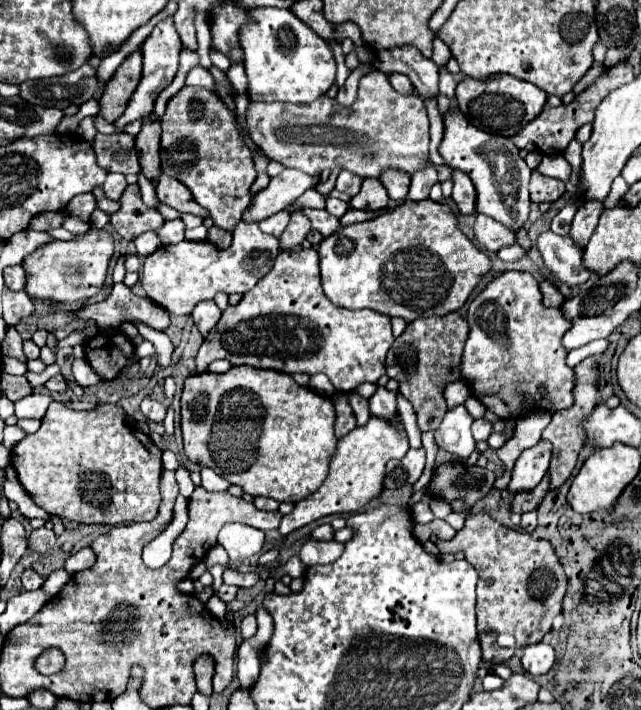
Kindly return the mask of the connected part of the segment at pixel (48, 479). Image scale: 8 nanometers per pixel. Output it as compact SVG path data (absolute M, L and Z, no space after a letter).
M53 401L39 431L13 447L11 465L39 507L73 523L151 521L159 511L161 449L125 421L121 405L101 403L95 409L77 411Z

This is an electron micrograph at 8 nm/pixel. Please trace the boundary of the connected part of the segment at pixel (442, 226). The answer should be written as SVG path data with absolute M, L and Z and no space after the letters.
M407 199L375 219L347 225L341 231L335 231L331 237L325 237L319 243L319 269L323 291L337 307L367 307L389 317L403 317L409 323L419 317L447 315L463 307L479 279L491 269L491 261L457 229L457 221L445 203L437 203L433 199Z

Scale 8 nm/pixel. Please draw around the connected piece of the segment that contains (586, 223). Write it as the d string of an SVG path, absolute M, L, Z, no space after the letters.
M587 203L587 207L579 207L573 223L571 223L571 231L569 237L575 241L575 245L579 245L581 249L589 243L589 237L593 235L599 215L601 215L603 205L601 203Z

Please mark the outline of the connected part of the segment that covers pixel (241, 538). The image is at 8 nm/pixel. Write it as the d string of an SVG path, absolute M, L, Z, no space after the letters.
M227 523L221 527L217 541L229 553L229 561L237 563L237 561L247 561L249 557L257 555L263 549L265 533L249 525Z

